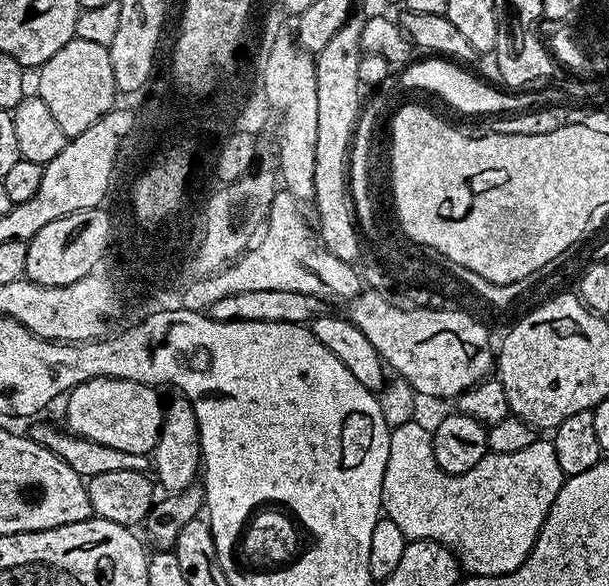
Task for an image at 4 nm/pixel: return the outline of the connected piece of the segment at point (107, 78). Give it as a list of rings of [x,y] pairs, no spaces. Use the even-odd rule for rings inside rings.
[[[73,38],[64,47],[57,49],[49,61],[38,68],[39,88],[37,94],[45,101],[49,113],[61,125],[61,133],[67,136],[80,135],[103,115],[108,115],[116,106],[117,92],[113,81],[113,61],[108,48],[93,41]]]

